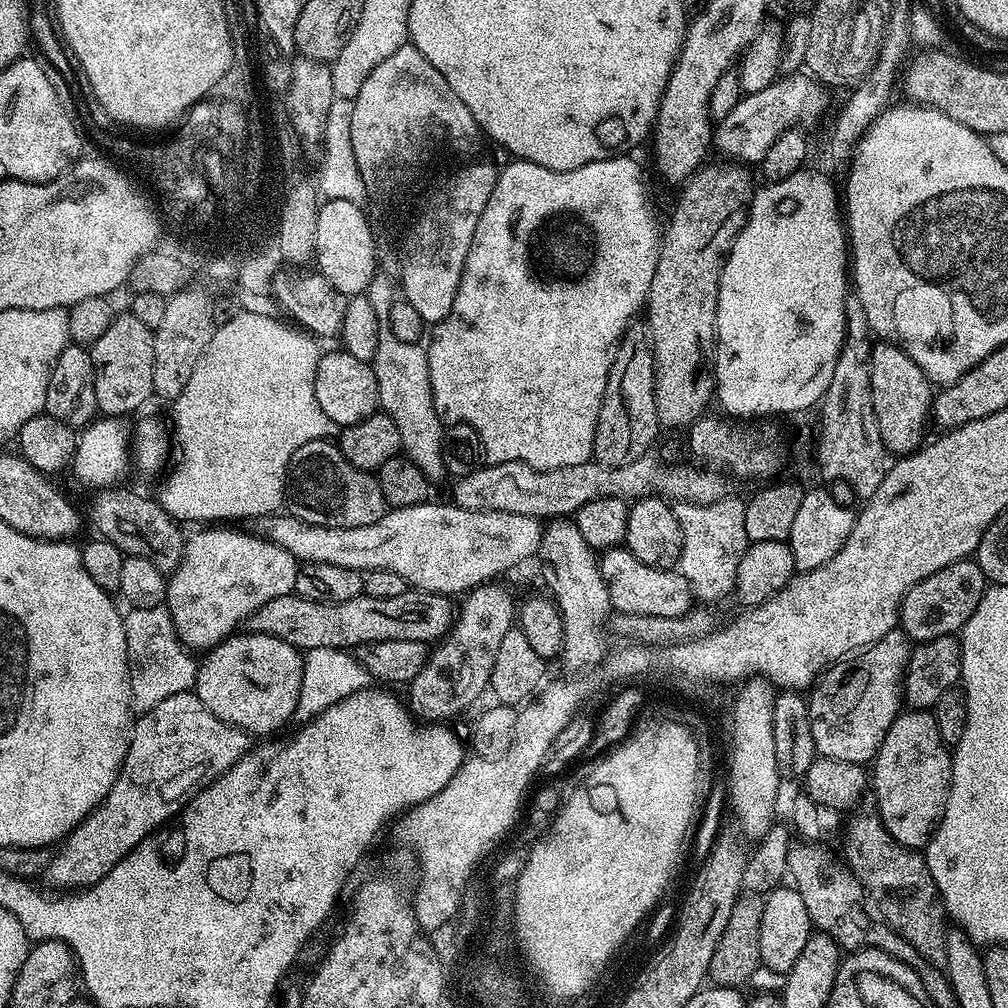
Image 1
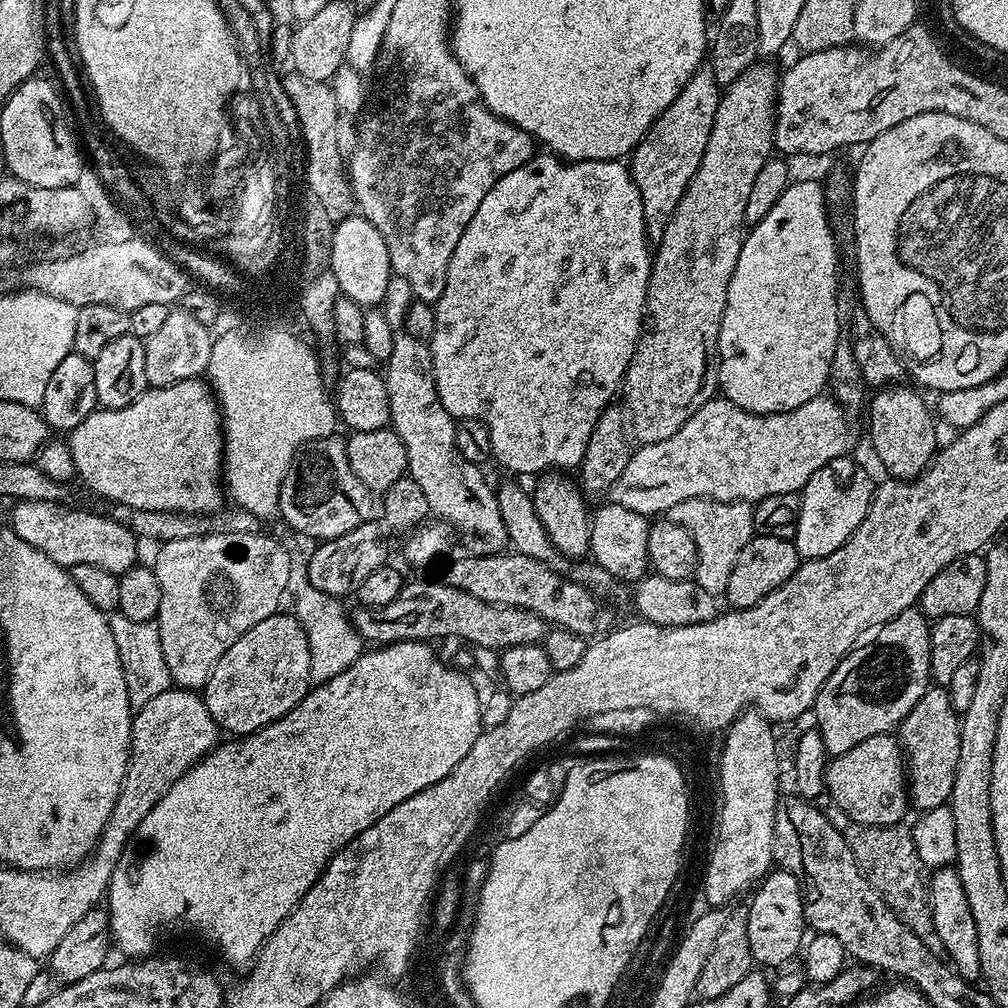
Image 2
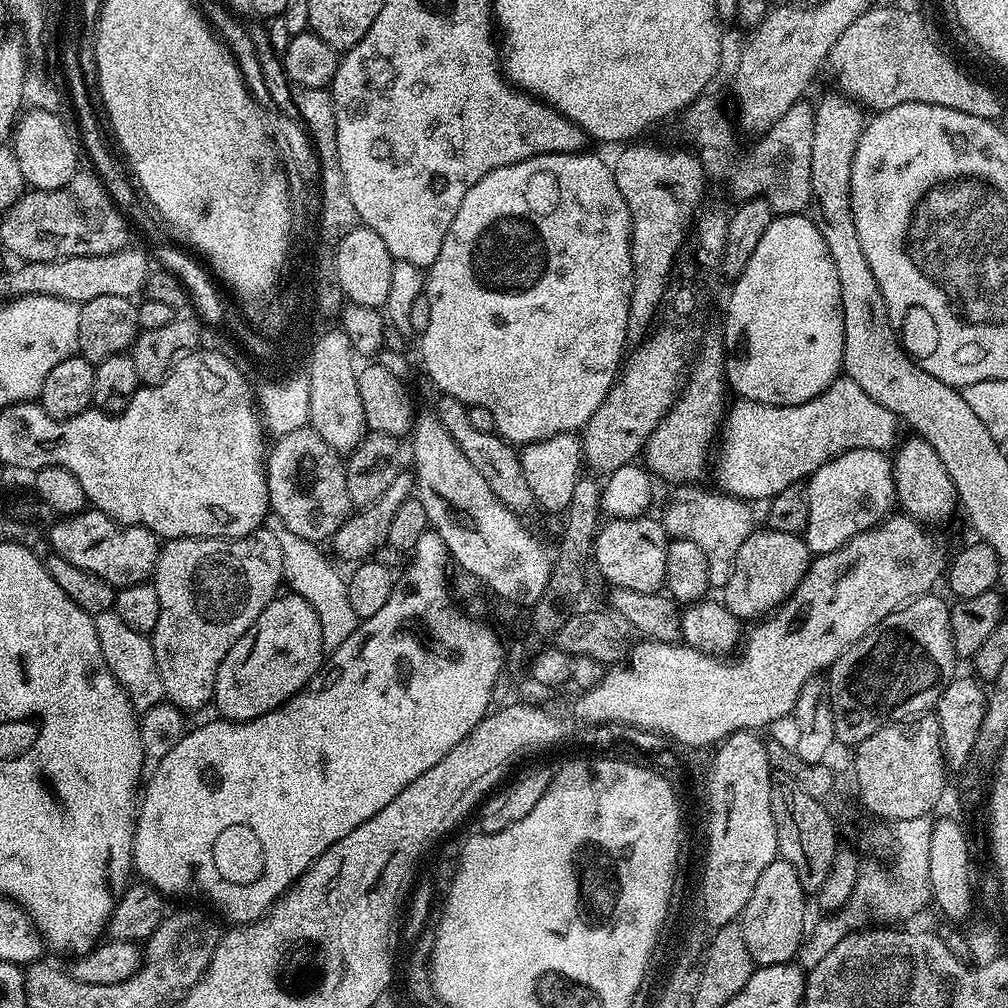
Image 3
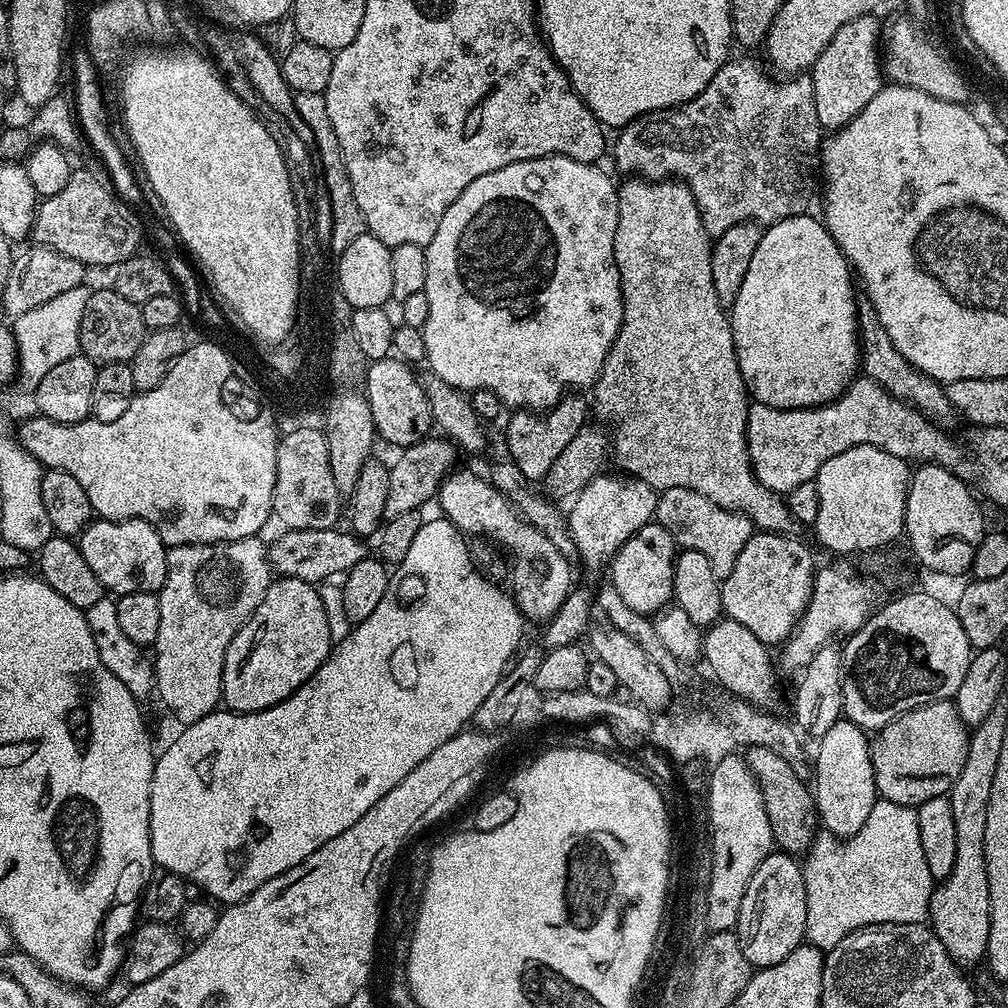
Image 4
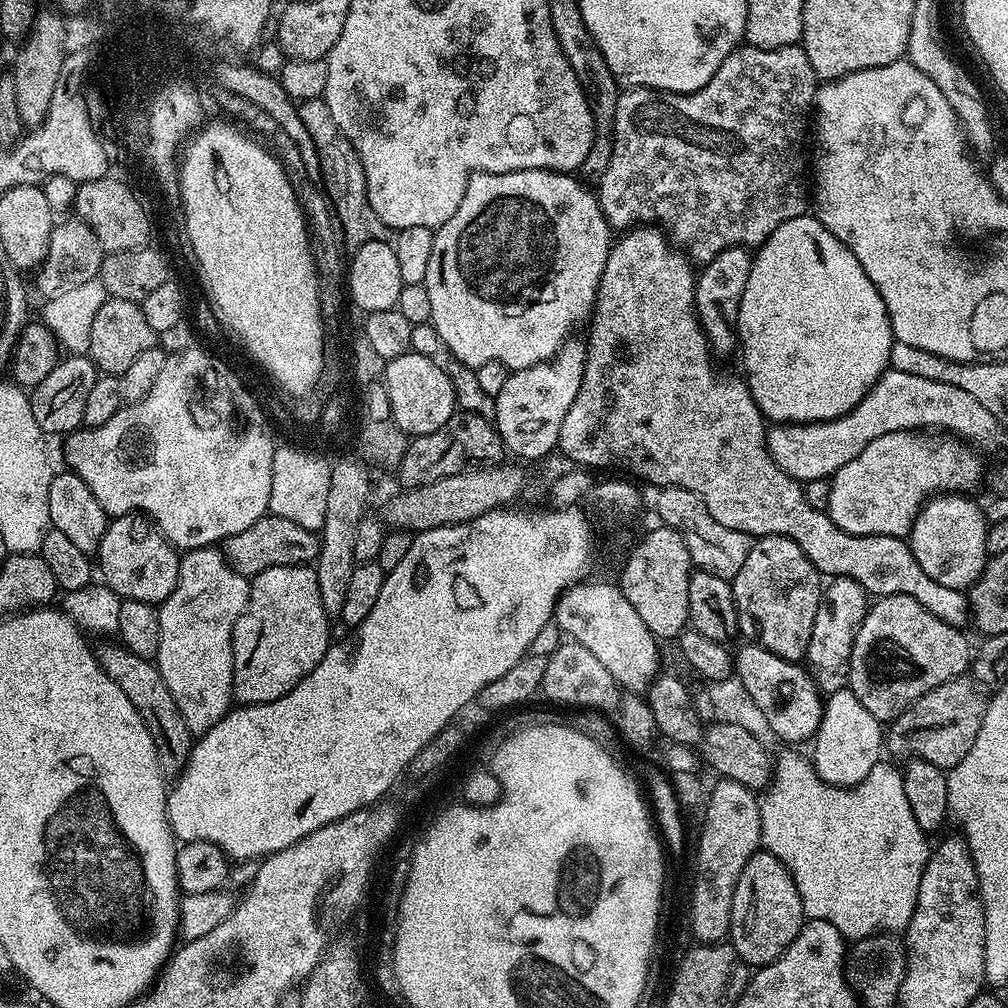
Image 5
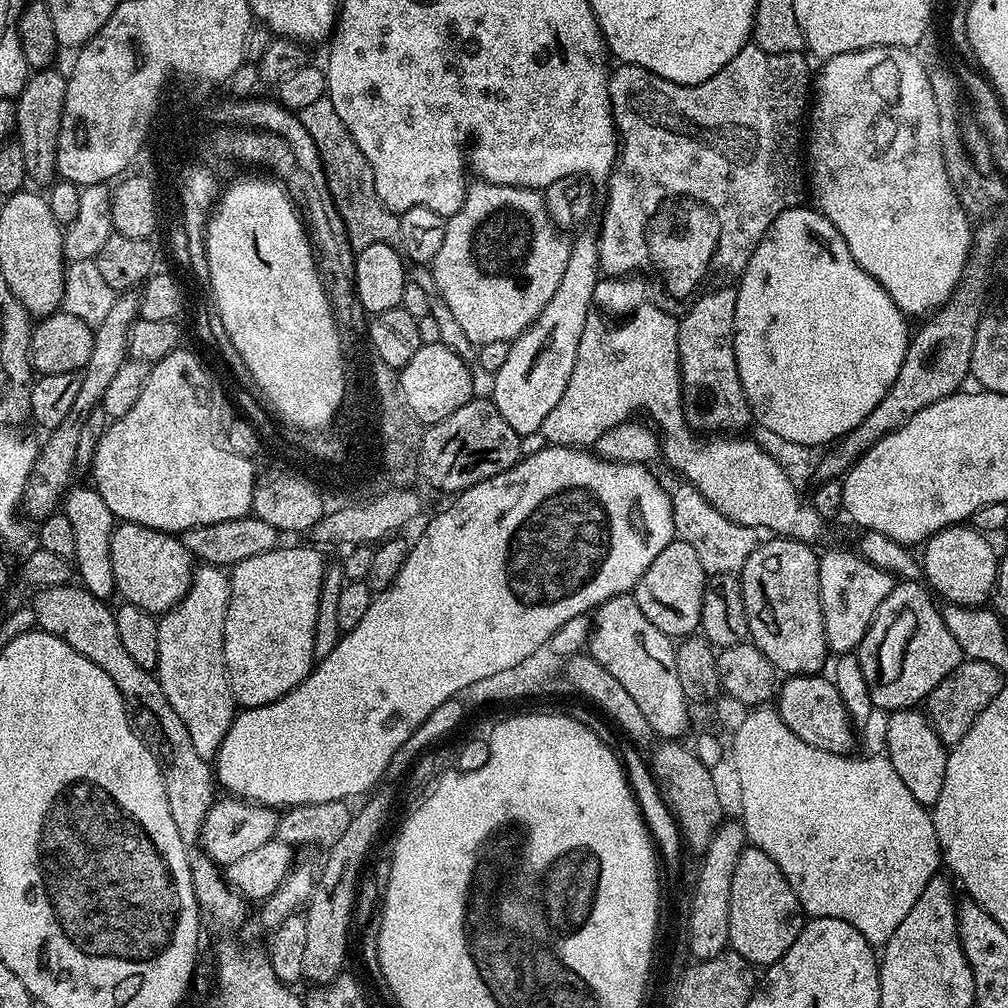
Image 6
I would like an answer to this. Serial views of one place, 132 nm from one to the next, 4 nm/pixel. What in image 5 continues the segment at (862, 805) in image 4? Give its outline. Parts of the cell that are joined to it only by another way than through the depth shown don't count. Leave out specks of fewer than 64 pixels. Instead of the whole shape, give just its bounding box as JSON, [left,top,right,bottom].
[812,686,884,787]

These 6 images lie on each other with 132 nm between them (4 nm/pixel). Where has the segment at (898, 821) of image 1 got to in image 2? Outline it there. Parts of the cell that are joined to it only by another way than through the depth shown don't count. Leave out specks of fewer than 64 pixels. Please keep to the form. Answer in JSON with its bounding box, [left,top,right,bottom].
[898,686,960,813]

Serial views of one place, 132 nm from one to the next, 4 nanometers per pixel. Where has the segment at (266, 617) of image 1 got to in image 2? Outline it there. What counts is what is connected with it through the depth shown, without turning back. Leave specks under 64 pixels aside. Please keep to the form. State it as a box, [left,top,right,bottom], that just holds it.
[351,580,546,650]

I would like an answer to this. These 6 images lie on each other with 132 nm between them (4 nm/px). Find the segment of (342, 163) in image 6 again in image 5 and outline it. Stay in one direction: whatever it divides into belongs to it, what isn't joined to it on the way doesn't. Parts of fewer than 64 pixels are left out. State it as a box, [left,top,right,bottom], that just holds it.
[298,100,390,250]

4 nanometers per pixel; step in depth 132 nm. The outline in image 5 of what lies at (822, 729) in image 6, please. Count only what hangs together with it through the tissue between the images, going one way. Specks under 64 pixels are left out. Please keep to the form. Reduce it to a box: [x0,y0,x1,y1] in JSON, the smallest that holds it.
[734,642,825,744]

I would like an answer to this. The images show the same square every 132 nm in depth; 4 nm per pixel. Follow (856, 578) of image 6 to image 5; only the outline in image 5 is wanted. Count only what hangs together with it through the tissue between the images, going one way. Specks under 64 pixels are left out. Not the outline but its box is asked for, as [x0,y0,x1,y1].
[806,576,870,694]

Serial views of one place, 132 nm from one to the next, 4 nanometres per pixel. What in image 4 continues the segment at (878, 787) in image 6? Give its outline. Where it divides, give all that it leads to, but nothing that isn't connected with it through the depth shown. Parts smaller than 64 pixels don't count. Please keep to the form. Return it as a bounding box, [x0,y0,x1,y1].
[802,798,934,950]

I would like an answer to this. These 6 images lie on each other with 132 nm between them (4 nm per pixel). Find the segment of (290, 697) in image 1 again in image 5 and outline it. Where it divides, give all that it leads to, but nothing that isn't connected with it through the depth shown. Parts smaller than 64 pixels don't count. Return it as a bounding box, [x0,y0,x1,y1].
[232,565,330,705]

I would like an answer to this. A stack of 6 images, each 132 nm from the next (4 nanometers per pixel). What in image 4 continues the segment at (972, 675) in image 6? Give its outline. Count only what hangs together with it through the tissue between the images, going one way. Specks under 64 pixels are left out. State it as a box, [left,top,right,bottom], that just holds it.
[871,700,969,806]

